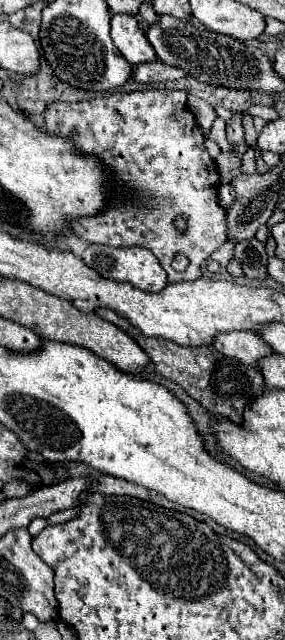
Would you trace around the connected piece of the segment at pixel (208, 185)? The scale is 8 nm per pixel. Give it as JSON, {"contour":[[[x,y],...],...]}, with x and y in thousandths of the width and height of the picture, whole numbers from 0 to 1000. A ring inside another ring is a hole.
{"contour":[[[516,138],[481,144],[404,144],[382,150],[340,150],[326,156],[284,159],[186,159],[158,175],[158,203],[186,209],[249,213],[263,231],[284,238],[312,238],[347,244],[396,272],[396,281],[446,294],[446,306],[418,303],[396,319],[326,338],[284,341],[249,350],[249,366],[305,375],[319,381],[382,381],[382,384],[495,384],[530,391],[551,406],[572,413],[572,422],[593,431],[593,441],[684,438],[705,434],[705,419],[726,403],[796,378],[796,341],[789,325],[768,319],[761,294],[775,275],[761,269],[761,256],[740,250],[719,225],[712,206],[684,188],[684,181],[656,169],[656,147],[642,141],[600,138]],[[614,341],[656,341],[656,363],[621,363]],[[614,397],[642,397],[663,403],[663,416],[649,425],[614,425],[600,409]]]}

